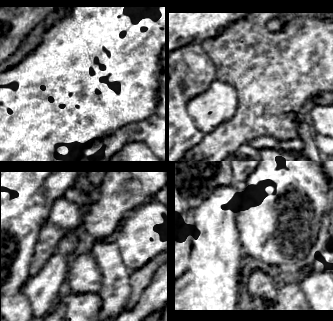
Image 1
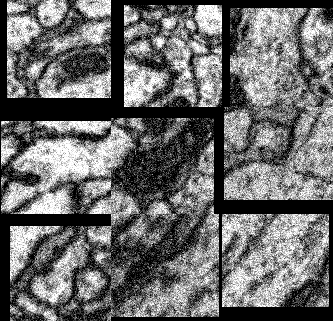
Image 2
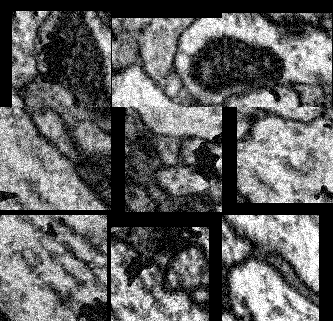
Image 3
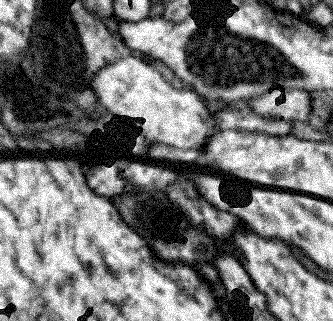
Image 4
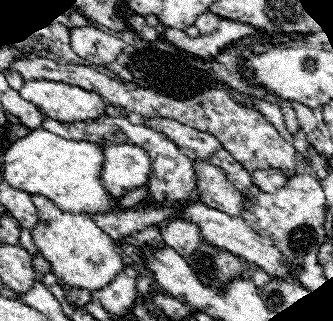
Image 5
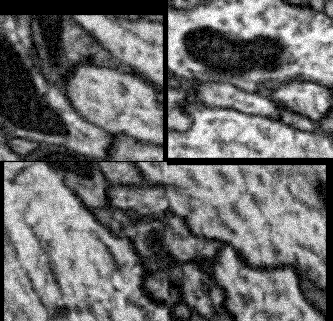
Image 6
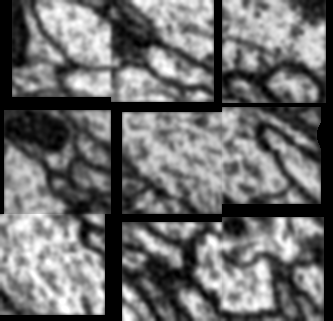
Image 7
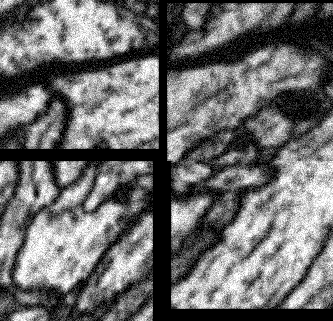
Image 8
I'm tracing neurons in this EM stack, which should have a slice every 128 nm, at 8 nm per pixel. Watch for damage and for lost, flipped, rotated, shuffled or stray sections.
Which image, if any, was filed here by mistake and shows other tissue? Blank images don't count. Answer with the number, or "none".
5

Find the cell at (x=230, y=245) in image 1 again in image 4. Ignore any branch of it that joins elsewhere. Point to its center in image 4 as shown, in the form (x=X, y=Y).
(x=131, y=89)

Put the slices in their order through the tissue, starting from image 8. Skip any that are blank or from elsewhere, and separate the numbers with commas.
8, 7, 6, 4, 3, 2, 1

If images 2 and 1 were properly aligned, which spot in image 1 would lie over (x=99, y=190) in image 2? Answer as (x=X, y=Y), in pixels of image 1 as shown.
(x=189, y=213)

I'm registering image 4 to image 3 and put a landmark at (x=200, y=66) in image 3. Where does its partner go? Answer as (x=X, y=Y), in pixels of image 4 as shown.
(x=202, y=59)

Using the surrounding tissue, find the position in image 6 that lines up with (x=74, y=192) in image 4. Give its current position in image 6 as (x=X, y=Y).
(x=81, y=219)

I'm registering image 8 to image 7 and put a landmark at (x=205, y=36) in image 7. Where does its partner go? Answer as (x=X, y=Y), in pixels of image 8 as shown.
(x=100, y=50)

